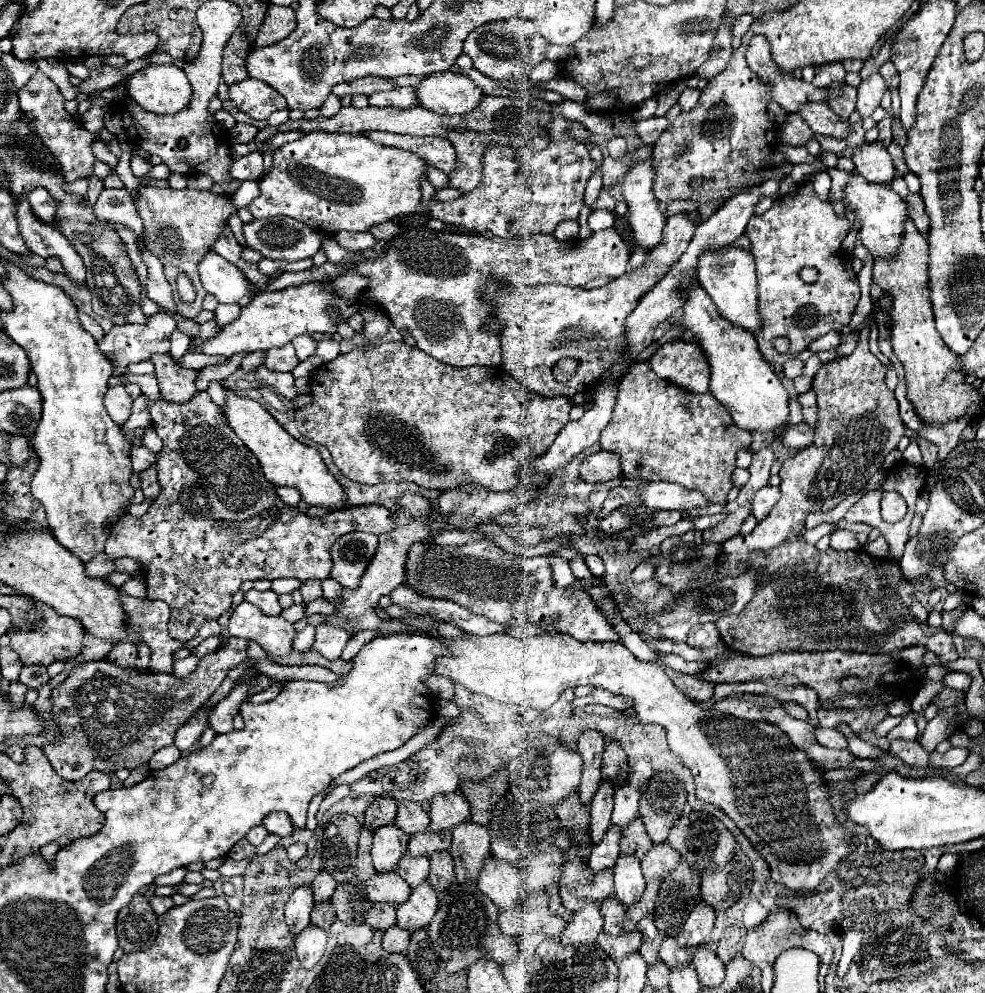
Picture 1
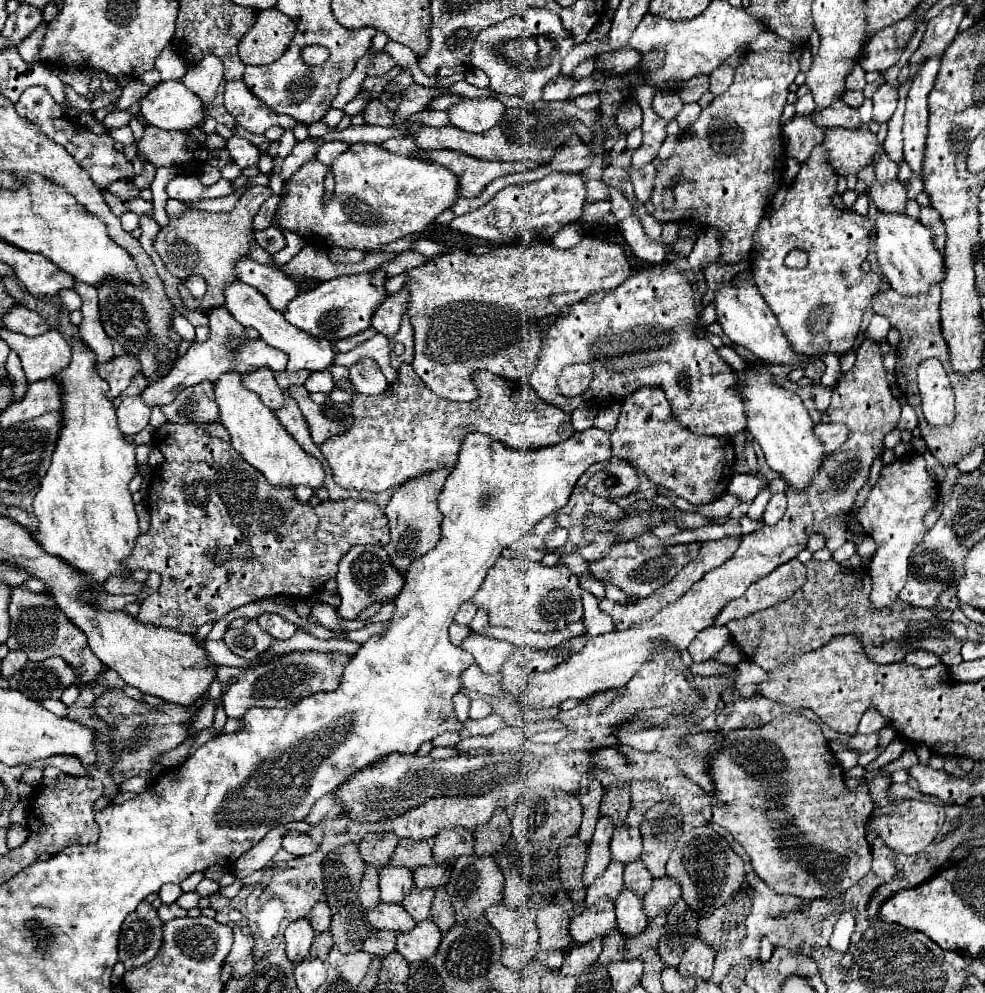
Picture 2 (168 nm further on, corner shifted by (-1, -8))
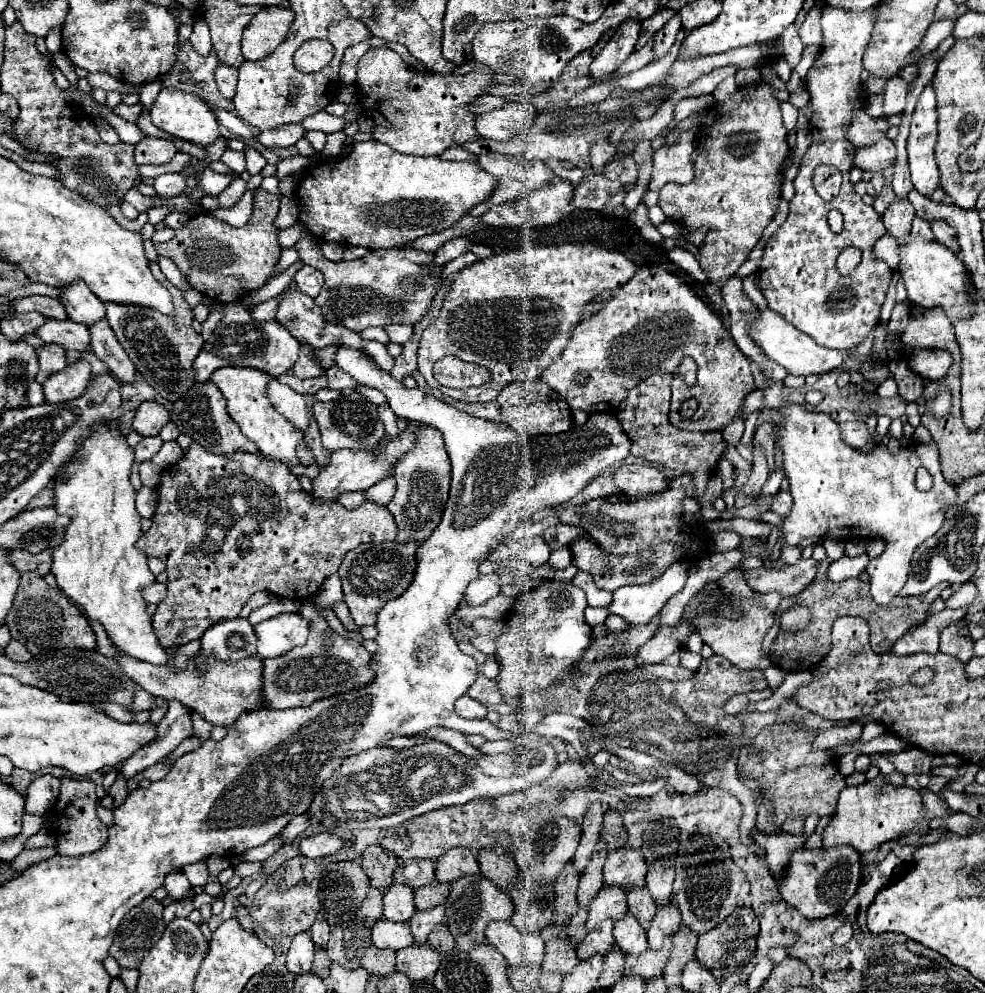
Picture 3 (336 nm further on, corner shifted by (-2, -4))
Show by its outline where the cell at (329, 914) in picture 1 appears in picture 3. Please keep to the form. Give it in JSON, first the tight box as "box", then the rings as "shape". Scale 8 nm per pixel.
{"box":[311,949,331,977],"shape":[[[317,949],[317,951],[315,951],[315,961],[313,961],[311,971],[317,973],[317,975],[321,975],[321,977],[327,977],[327,975],[329,975],[329,965],[331,965],[327,957],[329,957],[329,955],[327,955],[325,949]]]}

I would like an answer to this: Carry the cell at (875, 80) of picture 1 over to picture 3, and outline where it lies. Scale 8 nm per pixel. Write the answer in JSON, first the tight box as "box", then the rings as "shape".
{"box":[883,75,909,115],"shape":[[[899,75],[891,77],[883,91],[883,113],[885,115],[899,115],[905,109],[905,97],[907,97],[909,83],[903,81]]]}

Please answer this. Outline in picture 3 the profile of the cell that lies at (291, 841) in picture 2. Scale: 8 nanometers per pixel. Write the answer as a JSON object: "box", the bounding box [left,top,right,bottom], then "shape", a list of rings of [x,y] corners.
{"box":[299,833,343,859],"shape":[[[317,833],[317,835],[311,835],[311,837],[303,837],[299,841],[301,855],[311,857],[311,859],[335,855],[341,849],[341,845],[343,845],[343,841],[333,833]]]}

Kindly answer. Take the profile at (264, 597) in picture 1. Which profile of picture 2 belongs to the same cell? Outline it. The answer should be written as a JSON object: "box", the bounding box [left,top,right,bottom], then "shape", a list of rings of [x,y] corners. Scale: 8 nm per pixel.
{"box":[258,615,296,639],"shape":[[[262,615],[258,617],[258,625],[272,635],[272,639],[290,639],[296,633],[296,625],[284,621],[280,615]]]}

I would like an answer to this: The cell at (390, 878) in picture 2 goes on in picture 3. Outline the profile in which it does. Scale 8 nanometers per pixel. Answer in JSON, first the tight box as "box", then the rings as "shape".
{"box":[383,885,415,921],"shape":[[[389,885],[383,893],[383,917],[391,921],[409,921],[415,913],[413,905],[413,891],[409,885]]]}

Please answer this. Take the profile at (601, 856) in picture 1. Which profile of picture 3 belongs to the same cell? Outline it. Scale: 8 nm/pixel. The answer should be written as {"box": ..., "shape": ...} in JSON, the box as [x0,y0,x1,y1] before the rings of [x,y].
{"box":[587,885,627,931],"shape":[[[605,885],[599,889],[597,897],[593,897],[589,905],[587,931],[595,929],[605,919],[621,919],[627,913],[627,893],[625,889],[617,889],[617,885]]]}

